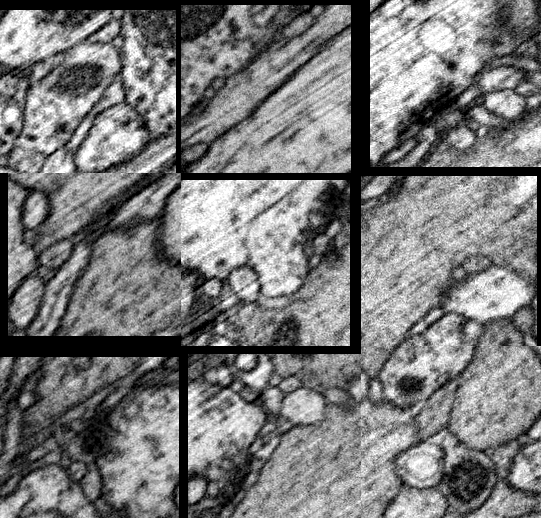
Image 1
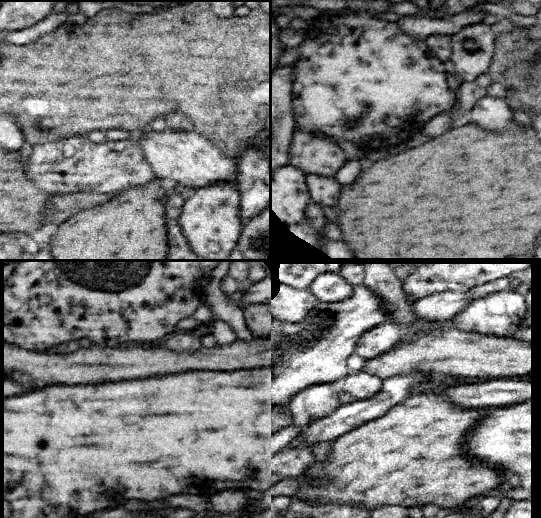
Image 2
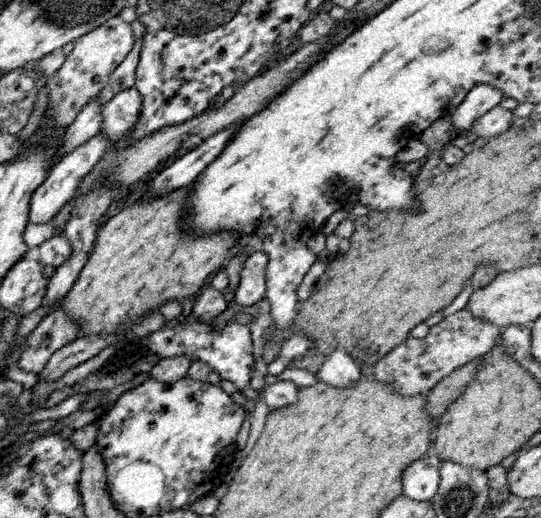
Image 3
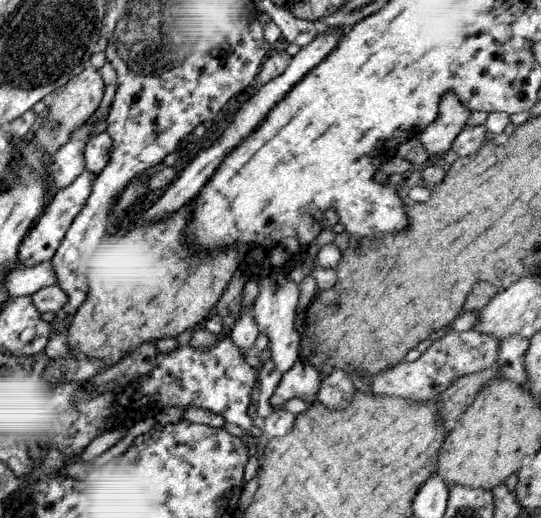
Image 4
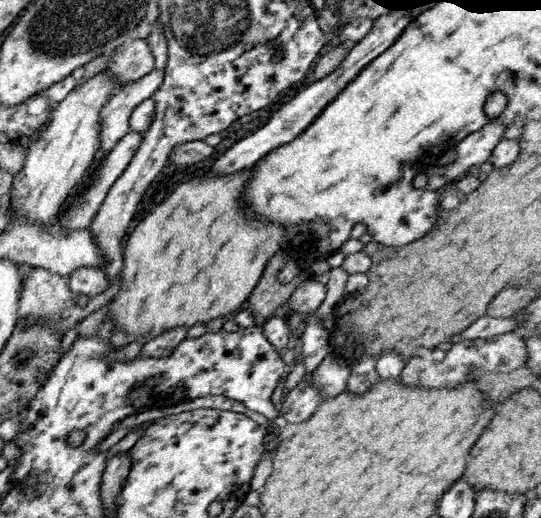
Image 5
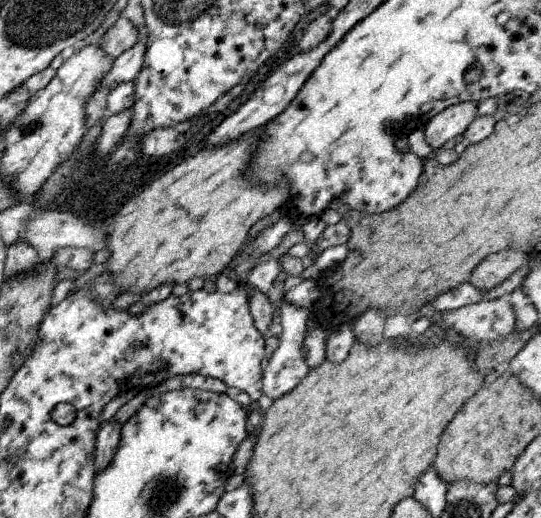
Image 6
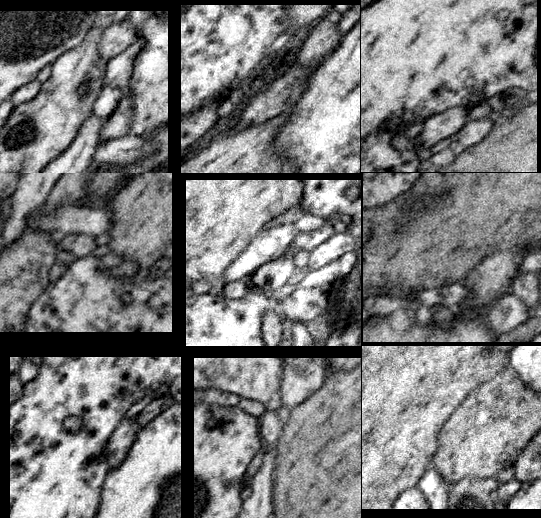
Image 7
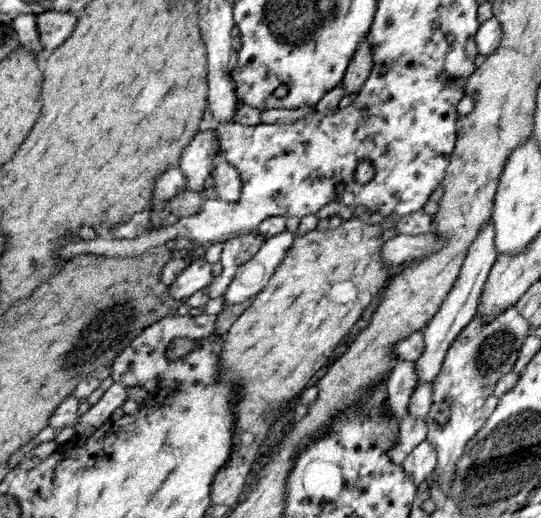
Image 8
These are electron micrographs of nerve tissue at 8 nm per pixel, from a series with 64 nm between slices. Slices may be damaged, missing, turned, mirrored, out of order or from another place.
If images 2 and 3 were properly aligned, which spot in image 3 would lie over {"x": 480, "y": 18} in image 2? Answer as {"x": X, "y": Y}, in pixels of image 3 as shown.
{"x": 225, "y": 324}

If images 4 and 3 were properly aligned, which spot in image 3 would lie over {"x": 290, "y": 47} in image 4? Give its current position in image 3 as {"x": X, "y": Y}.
{"x": 336, "y": 11}

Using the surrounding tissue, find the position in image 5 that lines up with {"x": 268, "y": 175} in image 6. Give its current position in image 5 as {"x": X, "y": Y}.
{"x": 284, "y": 200}

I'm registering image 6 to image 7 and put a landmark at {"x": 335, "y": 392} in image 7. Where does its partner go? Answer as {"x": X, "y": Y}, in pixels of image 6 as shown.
{"x": 322, "y": 380}

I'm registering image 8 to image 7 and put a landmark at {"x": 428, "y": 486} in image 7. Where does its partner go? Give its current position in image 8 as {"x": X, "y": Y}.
{"x": 41, "y": 52}

